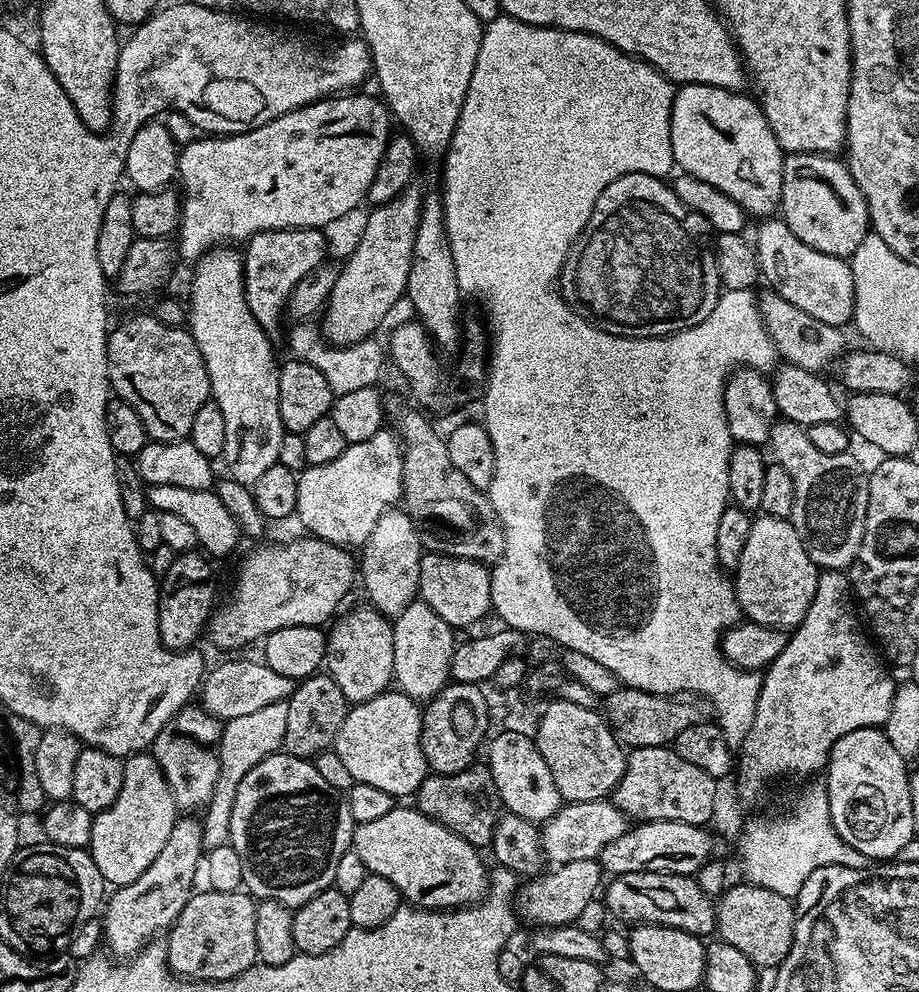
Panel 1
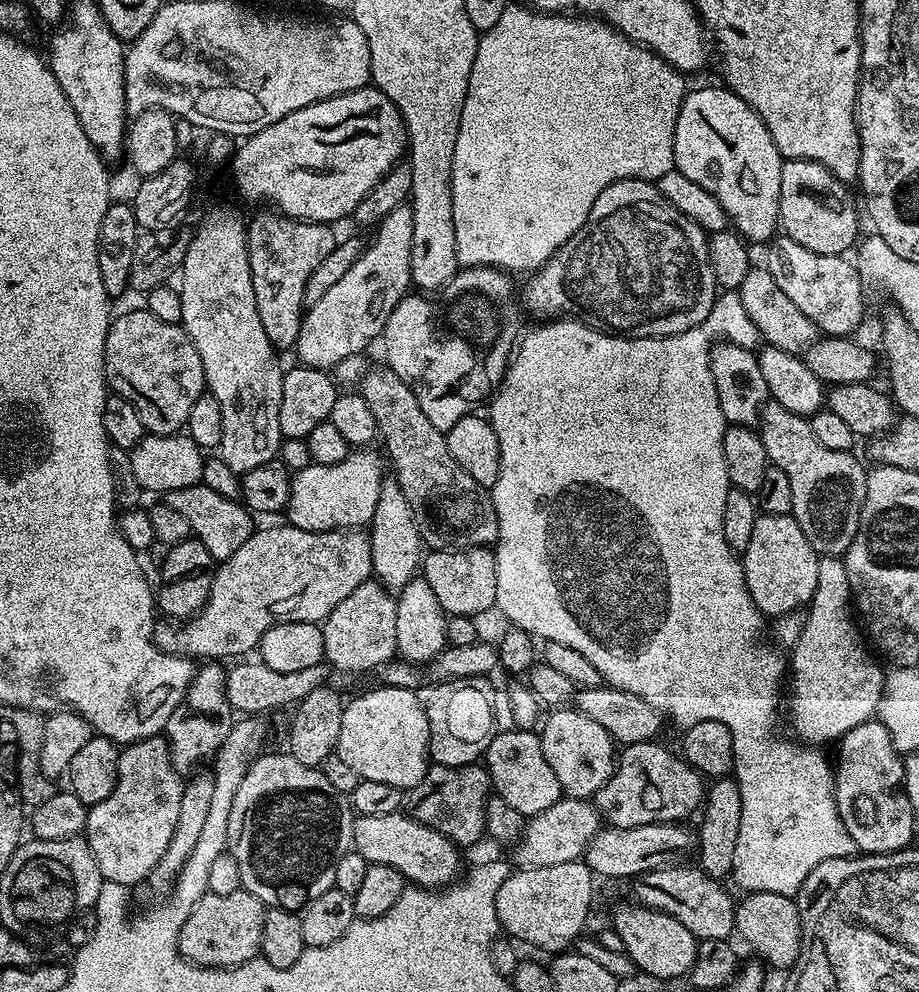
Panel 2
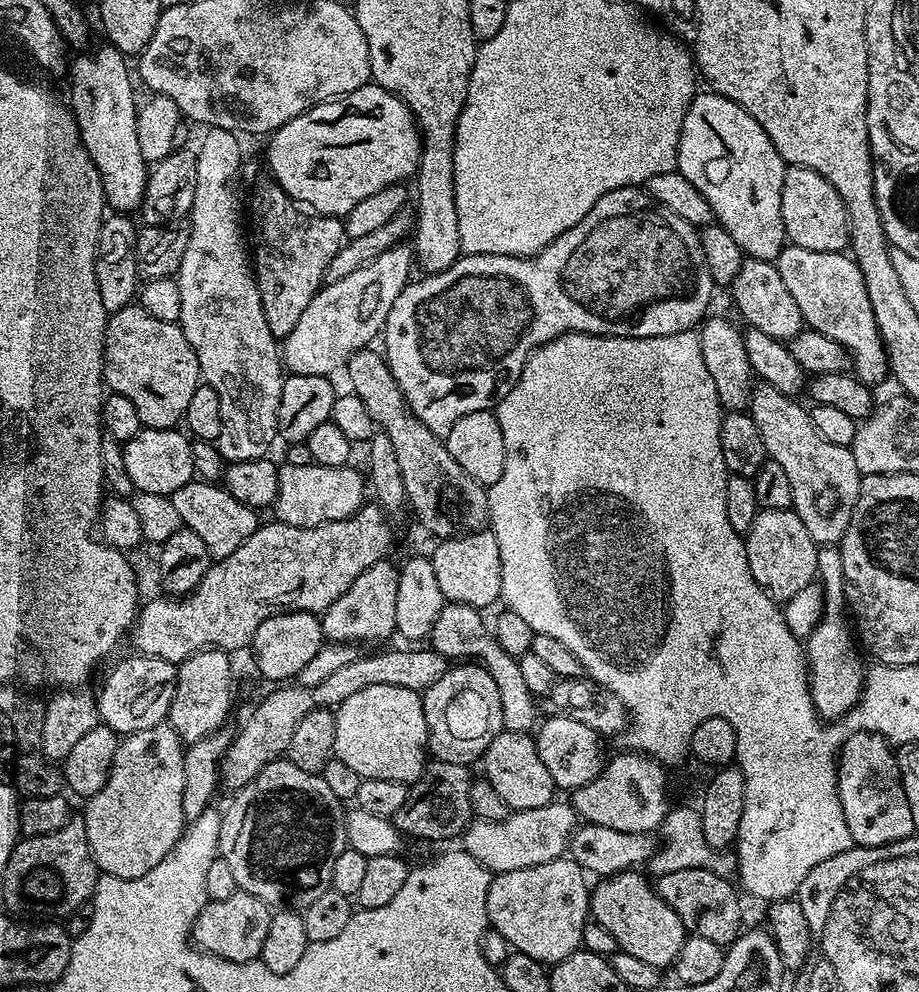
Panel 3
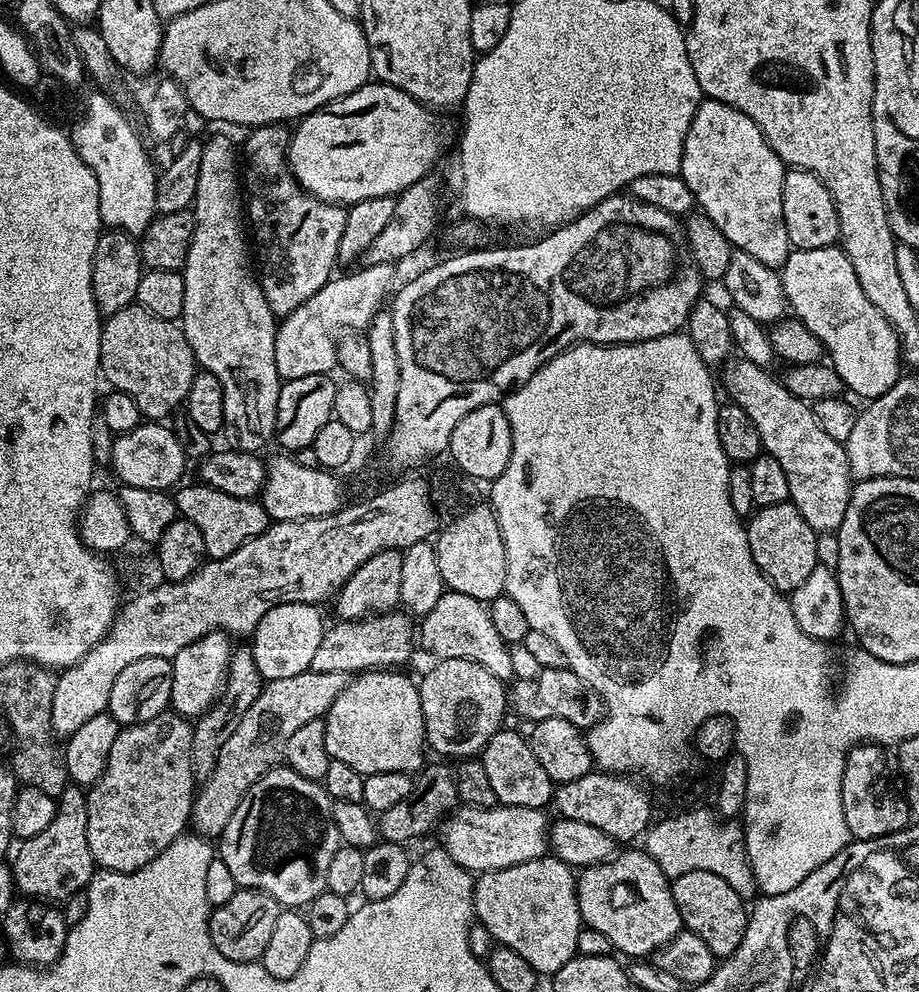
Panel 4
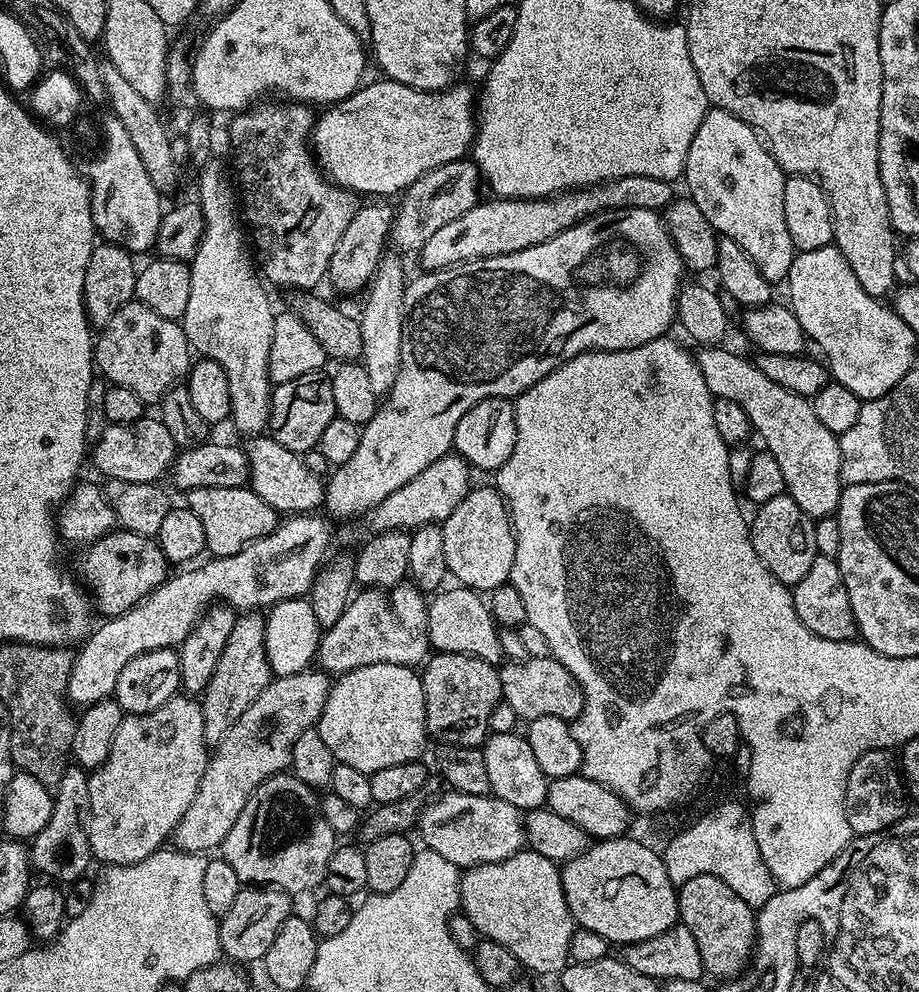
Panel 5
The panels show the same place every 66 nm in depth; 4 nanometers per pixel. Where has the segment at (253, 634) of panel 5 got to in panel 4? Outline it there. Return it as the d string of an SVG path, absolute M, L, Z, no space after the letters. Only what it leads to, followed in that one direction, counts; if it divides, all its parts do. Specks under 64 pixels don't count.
M237 647L232 654L232 660L228 664L228 679L224 682L224 691L220 693L220 699L212 703L212 709L204 712L194 724L192 741L190 742L190 762L192 763L192 775L197 781L202 782L210 778L214 770L214 762L218 762L218 753L222 750L230 734L242 722L242 714L254 706L258 694L262 691L262 681L258 674L258 666L254 666L254 658L247 647Z

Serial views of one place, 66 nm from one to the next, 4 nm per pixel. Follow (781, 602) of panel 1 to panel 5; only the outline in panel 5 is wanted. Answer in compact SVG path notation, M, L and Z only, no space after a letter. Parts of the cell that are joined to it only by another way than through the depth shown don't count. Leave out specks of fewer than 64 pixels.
M787 494L770 498L770 502L759 505L755 511L756 517L753 515L750 520L750 535L758 558L762 558L766 570L770 570L778 582L789 586L802 582L802 578L806 578L806 570L814 566L818 555L813 517L805 514L802 506L798 506L798 502Z

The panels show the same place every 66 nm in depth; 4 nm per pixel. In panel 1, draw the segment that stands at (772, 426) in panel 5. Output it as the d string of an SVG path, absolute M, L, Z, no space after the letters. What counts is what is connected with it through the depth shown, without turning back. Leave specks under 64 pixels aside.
M783 418L777 419L770 430L767 447L772 448L771 459L794 478L794 506L790 517L794 530L798 530L798 538L806 546L810 558L820 570L848 570L856 563L856 556L862 546L862 538L866 534L866 506L870 506L870 490L868 489L868 472L852 457L851 451L837 456L822 454L810 442L807 427L795 424Z

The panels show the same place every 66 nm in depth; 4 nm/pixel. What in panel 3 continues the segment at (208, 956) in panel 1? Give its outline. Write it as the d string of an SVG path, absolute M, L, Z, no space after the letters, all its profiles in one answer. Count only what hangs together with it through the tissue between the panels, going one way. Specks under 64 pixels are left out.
M237 891L230 898L209 900L192 927L192 943L197 948L209 952L211 956L220 956L230 962L246 962L255 960L262 950L262 942L266 942L266 930L270 930L270 918L273 909L262 898L254 898L254 894Z

